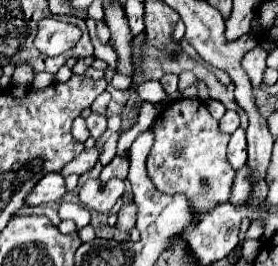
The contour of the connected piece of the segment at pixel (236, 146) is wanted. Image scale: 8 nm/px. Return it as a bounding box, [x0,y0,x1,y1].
[228,128,246,170]

